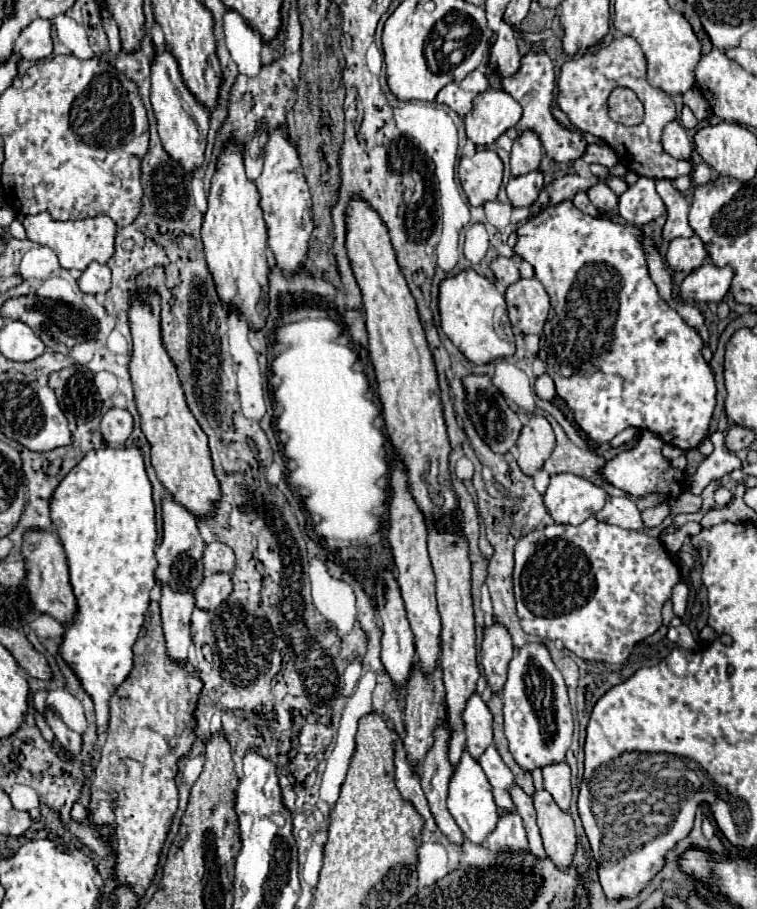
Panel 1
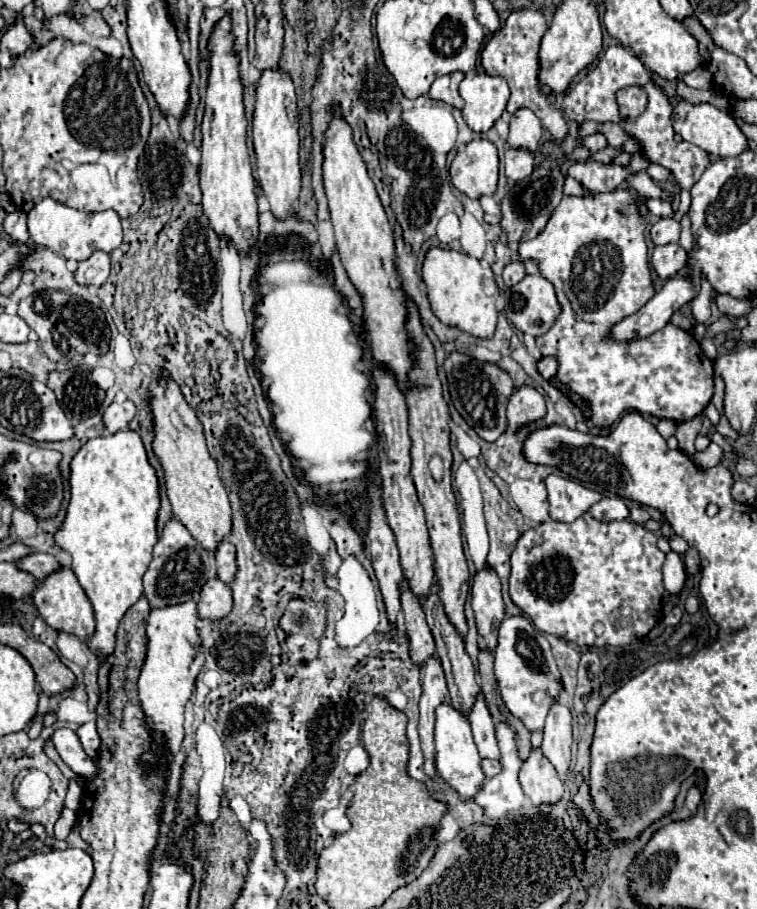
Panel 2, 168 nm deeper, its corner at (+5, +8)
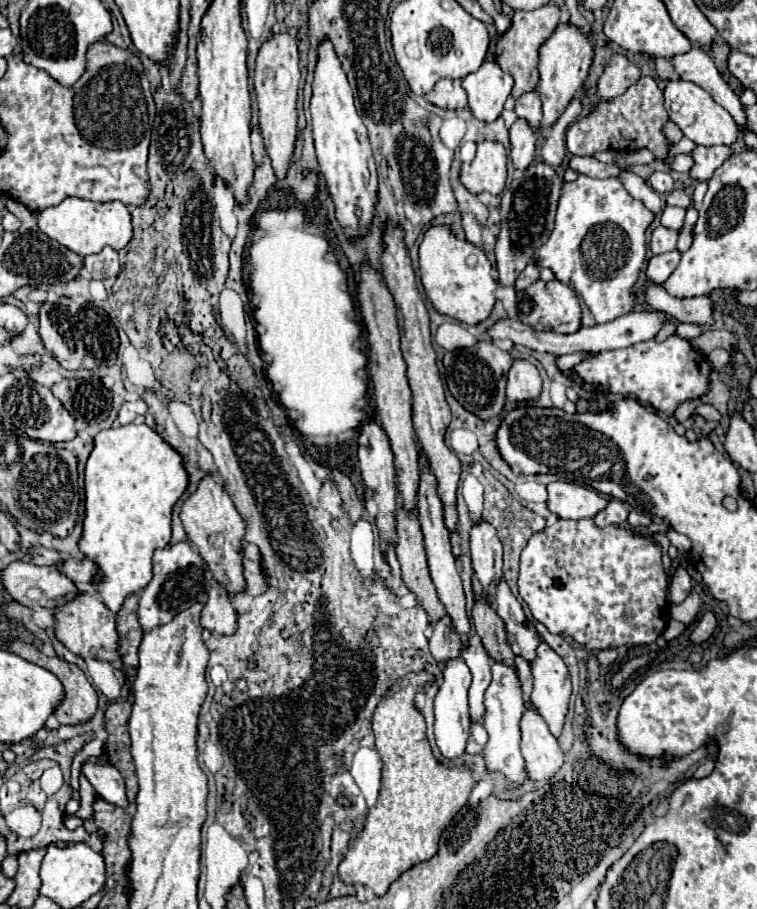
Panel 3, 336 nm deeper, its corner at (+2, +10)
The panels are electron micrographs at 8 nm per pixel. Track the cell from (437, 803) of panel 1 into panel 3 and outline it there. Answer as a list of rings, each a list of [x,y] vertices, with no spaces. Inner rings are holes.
[[[443,617],[439,623],[433,627],[433,635],[429,639],[429,651],[437,663],[447,667],[447,663],[455,657],[461,655],[459,649],[459,635],[451,631],[451,619]]]

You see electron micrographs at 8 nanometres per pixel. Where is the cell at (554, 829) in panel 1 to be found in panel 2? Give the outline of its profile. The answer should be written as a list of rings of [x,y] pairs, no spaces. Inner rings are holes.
[[[540,747],[532,749],[528,759],[522,763],[520,783],[524,795],[536,805],[544,801],[556,803],[564,793],[564,785],[560,777],[556,777],[556,769],[552,769],[552,763],[540,753]]]

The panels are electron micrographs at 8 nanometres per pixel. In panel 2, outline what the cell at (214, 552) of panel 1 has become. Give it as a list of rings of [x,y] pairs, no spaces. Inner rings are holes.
[[[224,539],[214,557],[216,557],[216,567],[218,567],[218,579],[230,585],[236,579],[236,571],[238,571],[234,545],[228,539]]]

